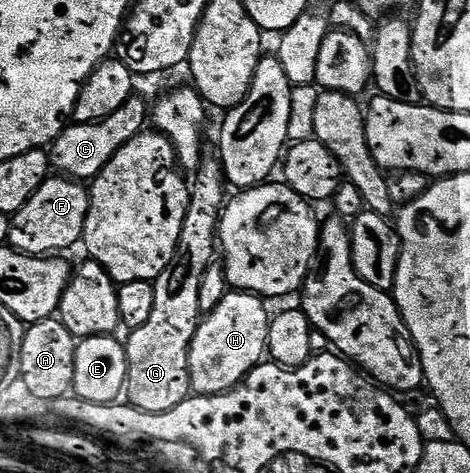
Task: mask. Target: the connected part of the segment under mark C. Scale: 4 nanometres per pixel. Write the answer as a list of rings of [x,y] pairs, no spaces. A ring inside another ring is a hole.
[[[133,95],[130,99],[126,99],[126,103],[122,103],[122,107],[118,107],[118,111],[114,111],[114,115],[106,115],[106,119],[85,125],[69,124],[50,146],[51,168],[57,174],[69,179],[75,179],[81,183],[91,182],[93,177],[104,170],[106,163],[114,159],[114,155],[120,148],[130,143],[130,139],[145,132],[149,117],[149,102],[144,102],[140,95]]]

